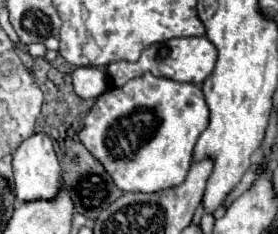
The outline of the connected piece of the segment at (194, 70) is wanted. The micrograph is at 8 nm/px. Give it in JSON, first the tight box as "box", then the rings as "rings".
{"box":[106,37,216,87],"rings":[[[182,37],[182,39],[166,39],[162,43],[154,43],[146,47],[138,61],[114,61],[106,67],[108,77],[112,79],[112,85],[120,87],[130,79],[136,79],[144,73],[152,73],[156,77],[168,77],[174,81],[186,81],[200,85],[214,69],[216,65],[216,47],[206,37]]]}

